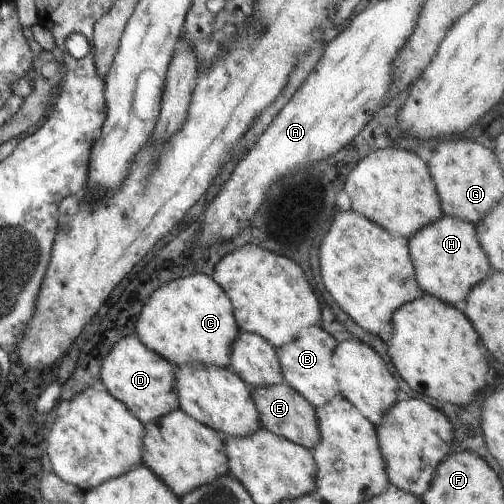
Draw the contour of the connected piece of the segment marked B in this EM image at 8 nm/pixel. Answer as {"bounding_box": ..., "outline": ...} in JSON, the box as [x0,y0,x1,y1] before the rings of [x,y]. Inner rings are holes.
{"bounding_box":[275,326,343,407],"outline":[[[320,326],[302,331],[291,344],[275,350],[285,384],[298,392],[312,407],[320,407],[328,400],[343,398],[338,384],[338,374],[334,368],[334,350],[337,341]]]}

